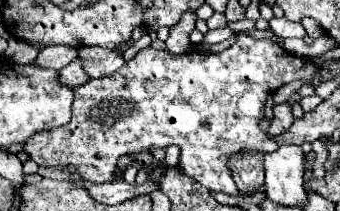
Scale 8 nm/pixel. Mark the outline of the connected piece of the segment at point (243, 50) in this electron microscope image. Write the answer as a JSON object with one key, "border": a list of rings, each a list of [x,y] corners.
{"border":[[[243,32],[233,46],[215,54],[191,50],[175,56],[167,50],[143,48],[115,74],[105,78],[91,78],[83,86],[75,86],[71,122],[55,130],[33,134],[25,142],[25,152],[39,166],[75,168],[85,180],[99,184],[111,180],[119,156],[149,150],[151,146],[167,148],[169,144],[177,144],[181,148],[179,166],[187,176],[195,178],[199,184],[213,192],[221,190],[227,194],[239,194],[227,168],[227,158],[239,150],[257,150],[267,154],[279,148],[267,134],[259,130],[259,122],[263,118],[267,96],[293,80],[303,80],[309,86],[319,86],[323,82],[321,66],[317,66],[313,60],[287,52],[273,40],[253,40]]]}

